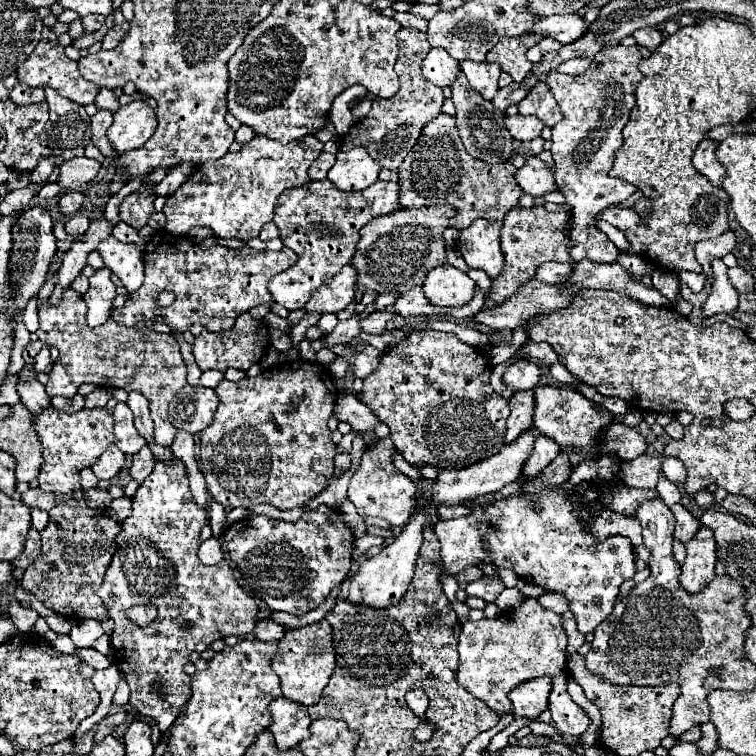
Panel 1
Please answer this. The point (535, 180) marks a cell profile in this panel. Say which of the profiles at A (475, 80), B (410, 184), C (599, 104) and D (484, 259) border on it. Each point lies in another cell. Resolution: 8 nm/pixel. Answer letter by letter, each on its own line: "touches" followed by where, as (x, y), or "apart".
A: apart
B: touches (517, 183)
C: touches (554, 178)
D: apart

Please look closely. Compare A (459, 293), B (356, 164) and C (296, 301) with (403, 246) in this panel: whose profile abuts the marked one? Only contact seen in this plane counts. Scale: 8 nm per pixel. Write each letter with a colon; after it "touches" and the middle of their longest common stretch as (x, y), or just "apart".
A: touches (430, 270)
B: apart
C: touches (365, 225)

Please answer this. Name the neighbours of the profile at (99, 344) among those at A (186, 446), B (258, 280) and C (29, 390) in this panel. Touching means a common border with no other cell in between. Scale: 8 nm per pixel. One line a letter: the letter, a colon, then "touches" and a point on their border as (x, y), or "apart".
A: touches (174, 438)
B: touches (120, 322)
C: touches (47, 392)

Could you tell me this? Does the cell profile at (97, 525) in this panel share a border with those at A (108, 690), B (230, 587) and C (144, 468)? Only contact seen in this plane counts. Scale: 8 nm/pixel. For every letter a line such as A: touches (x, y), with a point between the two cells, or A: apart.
A: apart
B: touches (105, 572)
C: apart

